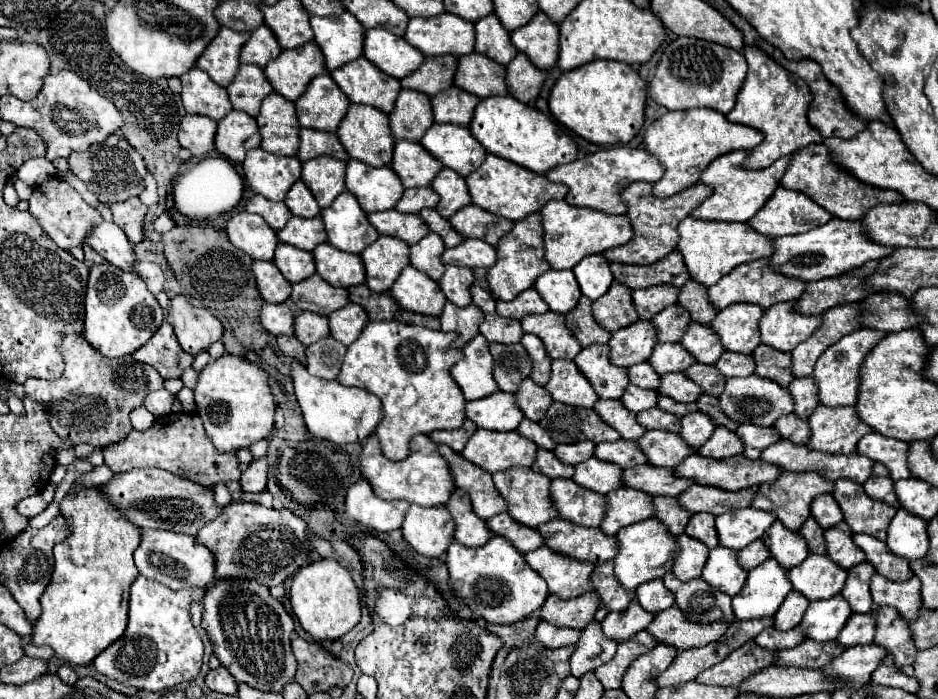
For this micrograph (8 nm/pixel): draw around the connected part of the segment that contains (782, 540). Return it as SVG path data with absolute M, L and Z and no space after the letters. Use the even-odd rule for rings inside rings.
M775 522L763 536L765 544L769 546L769 552L775 560L779 560L781 566L793 568L801 564L803 558L807 558L809 548L805 546L805 540L801 534L785 528L781 522Z

